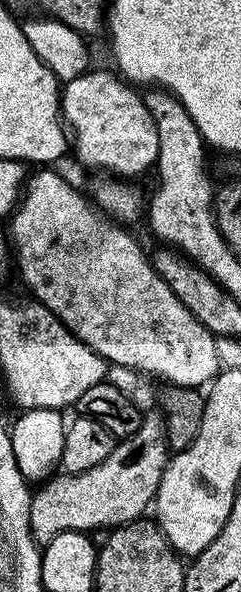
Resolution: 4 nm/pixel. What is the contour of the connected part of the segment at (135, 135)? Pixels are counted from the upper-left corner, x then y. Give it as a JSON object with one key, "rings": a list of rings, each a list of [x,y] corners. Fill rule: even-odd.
{"rings":[[[89,69],[60,88],[61,113],[71,132],[71,151],[83,166],[98,167],[105,171],[101,173],[113,177],[141,175],[156,164],[159,133],[155,133],[155,121],[142,92],[110,71]]]}

